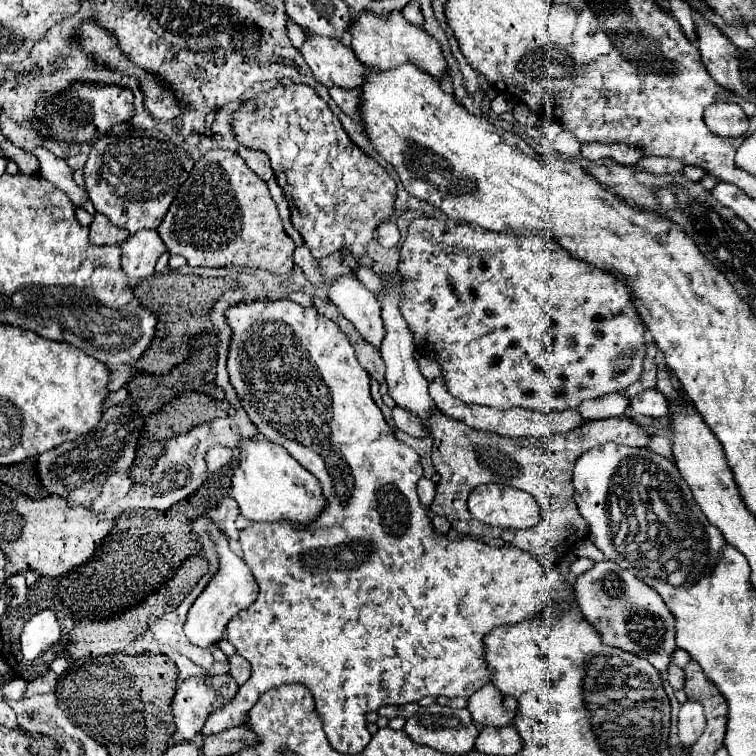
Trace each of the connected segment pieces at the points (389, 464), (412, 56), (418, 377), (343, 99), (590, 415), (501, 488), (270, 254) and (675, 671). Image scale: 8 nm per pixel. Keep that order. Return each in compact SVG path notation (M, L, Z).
M246 301L236 307L230 307L226 313L228 325L232 327L232 345L228 355L228 371L230 381L238 391L238 397L242 401L242 407L250 415L250 419L256 423L258 431L272 443L278 443L284 447L304 469L308 469L322 485L324 497L328 499L326 511L308 527L296 527L286 523L254 523L248 529L240 531L240 547L244 553L244 563L250 567L252 575L256 577L260 585L258 599L252 603L250 609L242 611L238 617L234 617L228 623L226 639L236 647L236 651L246 657L252 665L252 677L248 683L244 683L234 701L222 707L220 711L214 711L202 733L216 735L224 729L244 725L248 721L248 711L256 705L256 701L272 687L284 685L284 683L302 683L310 689L314 697L316 711L322 719L324 733L332 745L332 749L356 755L364 751L364 747L370 741L370 733L366 733L366 713L378 711L384 705L406 705L416 703L426 695L432 697L468 697L474 691L478 691L482 685L486 685L492 679L492 671L488 669L484 661L484 637L502 625L516 625L522 623L528 617L546 617L546 619L558 619L572 603L574 603L574 587L570 581L566 581L556 567L544 569L536 557L532 557L528 551L520 551L518 547L490 547L486 543L478 543L478 539L462 537L462 539L450 539L448 535L440 535L434 531L432 521L428 517L428 509L420 503L416 495L416 483L422 477L422 465L418 453L398 443L392 429L386 425L382 411L376 407L376 403L370 397L370 377L360 367L358 359L354 357L354 347L348 343L348 337L324 315L320 315L316 309L306 309L294 301Z
M398 11L388 15L386 19L380 19L374 13L370 13L370 15L364 13L364 15L354 19L348 35L350 35L352 51L370 69L390 71L390 69L394 69L402 63L414 63L422 71L430 73L434 79L438 79L438 81L446 79L448 65L446 65L446 59L442 55L442 49L440 49L438 41L434 37L430 37L424 29L410 25L402 17L402 13L398 13Z
M396 273L388 275L384 281L382 281L382 287L386 291L384 297L380 297L380 303L382 303L382 319L384 319L384 327L386 327L386 337L384 337L384 343L382 343L382 359L386 363L386 383L388 383L388 395L394 399L394 403L402 409L408 409L412 415L416 415L418 419L426 421L434 411L438 411L436 403L432 401L430 393L428 393L428 381L424 379L424 375L420 373L418 369L418 363L414 361L414 337L412 337L412 331L408 329L406 321L402 319L400 315L400 299L396 295Z
M332 87L330 89L330 95L332 95L332 99L336 101L336 105L348 115L348 117L352 117L352 119L360 119L360 103L362 103L362 99L360 99L360 91L350 91L350 89L340 89L340 87Z
M608 393L608 395L602 395L598 399L584 401L578 407L578 413L586 421L590 421L590 419L606 419L606 417L624 415L624 413L628 413L628 407L630 407L628 397L624 397L622 393Z
M480 485L468 499L468 509L486 525L530 528L540 521L540 507L532 495L506 485Z
M212 149L194 163L188 181L180 187L164 221L158 227L158 233L162 241L166 243L168 251L184 255L188 265L192 267L240 265L248 269L264 269L274 273L278 283L286 283L294 267L294 261L292 261L294 241L284 231L282 219L278 215L276 203L270 197L268 185L234 151Z
M670 665L668 667L668 681L674 689L682 689L684 687L684 669L676 667L676 665Z

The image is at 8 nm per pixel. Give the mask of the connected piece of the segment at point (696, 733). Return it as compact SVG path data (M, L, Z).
M686 701L680 707L680 717L678 717L678 737L680 743L684 747L690 747L698 741L698 737L702 735L706 727L706 717L704 717L704 709L700 703L696 701Z

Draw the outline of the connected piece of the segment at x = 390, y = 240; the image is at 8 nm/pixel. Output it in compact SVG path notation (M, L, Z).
M386 221L378 227L378 239L380 239L380 245L386 245L386 247L394 247L398 245L400 241L400 231L396 227L396 223L392 221Z

